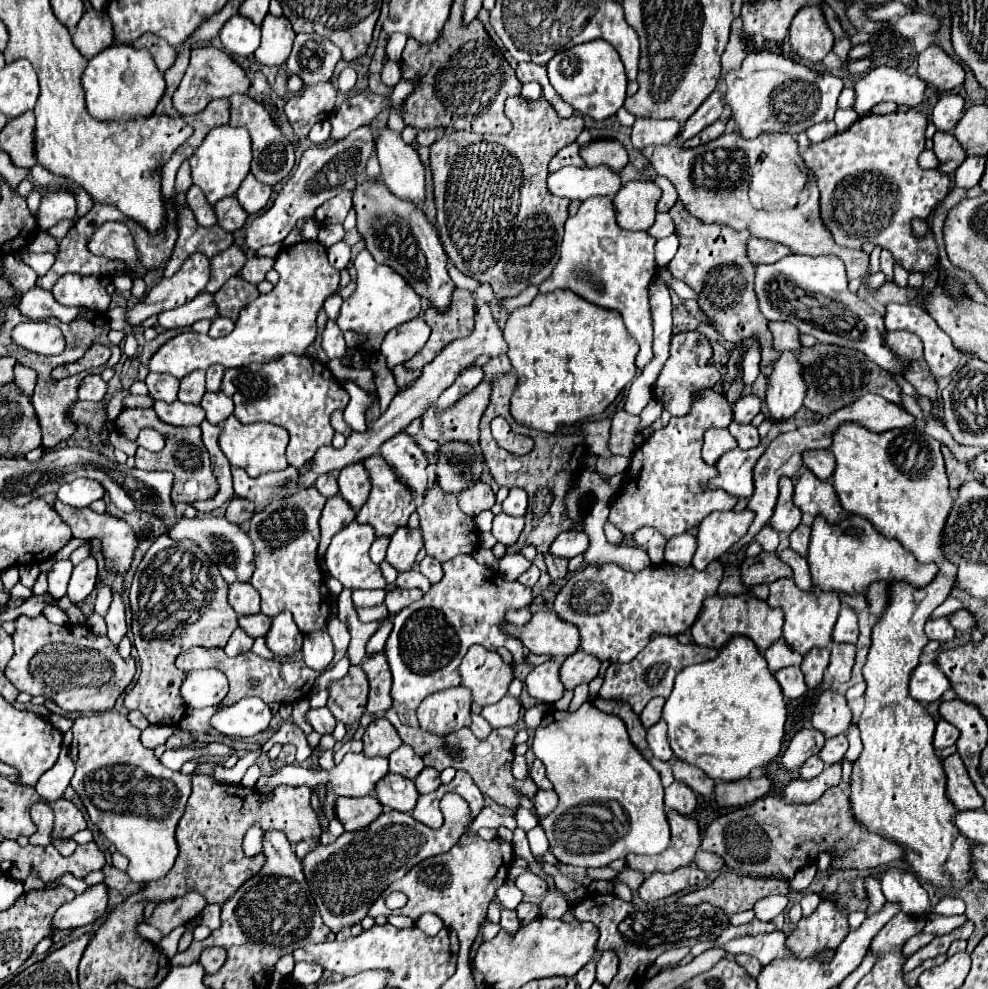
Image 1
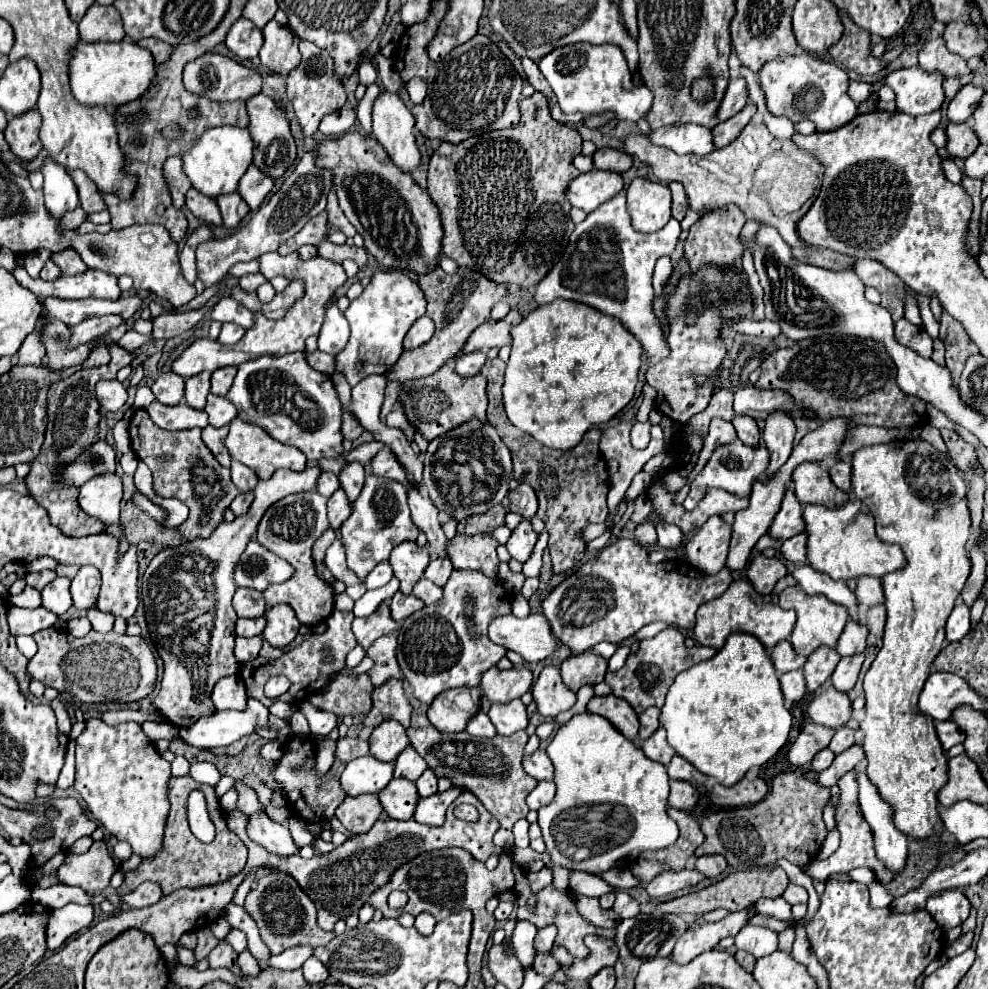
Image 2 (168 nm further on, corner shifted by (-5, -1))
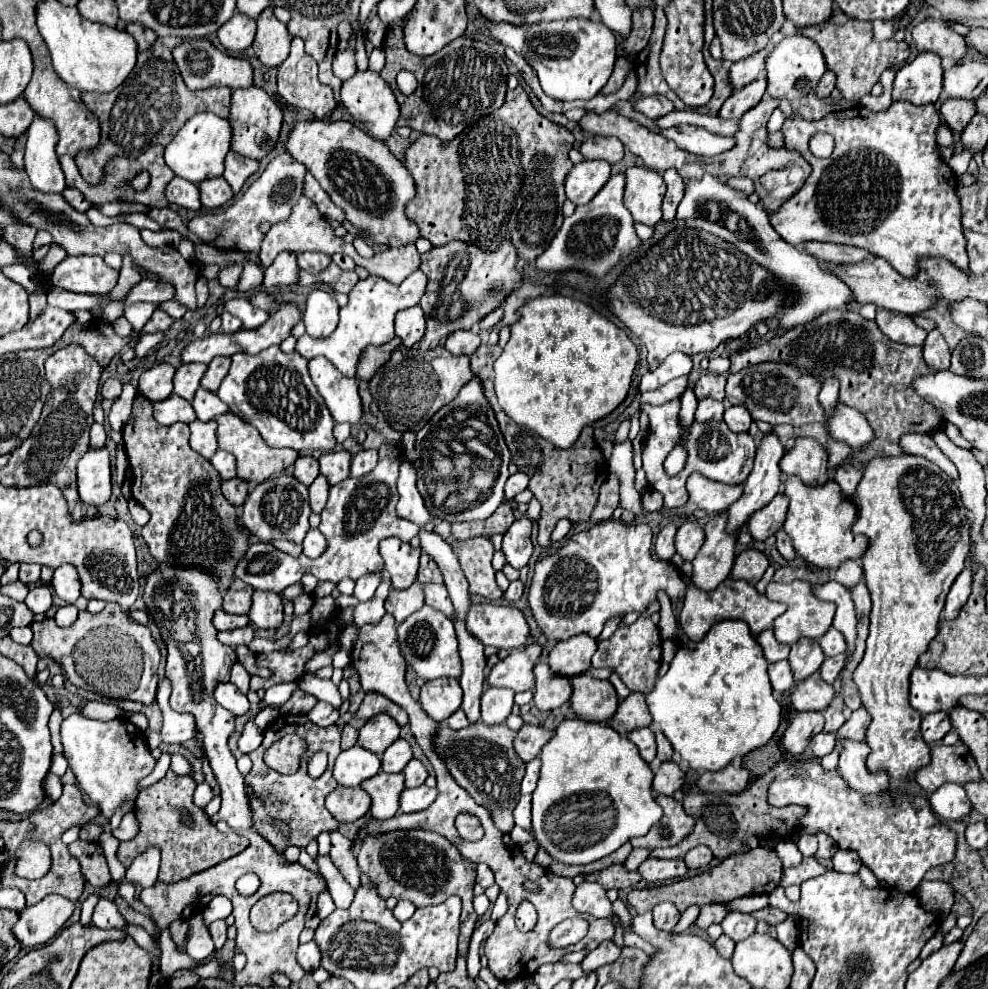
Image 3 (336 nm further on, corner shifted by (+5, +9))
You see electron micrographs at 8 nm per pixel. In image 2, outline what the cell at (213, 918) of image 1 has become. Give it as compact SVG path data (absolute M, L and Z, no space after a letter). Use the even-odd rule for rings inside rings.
M238 929L230 931L230 935L226 937L226 941L228 941L238 953L242 953L242 951L246 949L246 935L244 935L242 931L238 931Z

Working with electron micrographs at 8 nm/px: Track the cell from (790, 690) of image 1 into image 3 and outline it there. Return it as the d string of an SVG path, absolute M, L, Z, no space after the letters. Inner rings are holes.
M778 661L778 663L770 663L768 665L768 675L772 681L774 691L784 693L788 689L794 687L794 679L792 679L792 669L788 665L788 661Z

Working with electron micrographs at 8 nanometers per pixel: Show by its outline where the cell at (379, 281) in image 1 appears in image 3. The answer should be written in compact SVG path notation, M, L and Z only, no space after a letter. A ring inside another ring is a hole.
M414 271L408 275L402 285L394 285L382 277L368 277L358 281L348 293L348 303L340 309L340 323L336 331L326 339L312 339L302 335L296 343L296 351L309 361L317 355L328 356L332 365L346 377L356 375L356 367L360 363L360 353L368 345L384 345L394 337L394 315L400 309L414 307L426 289L426 275L422 271Z

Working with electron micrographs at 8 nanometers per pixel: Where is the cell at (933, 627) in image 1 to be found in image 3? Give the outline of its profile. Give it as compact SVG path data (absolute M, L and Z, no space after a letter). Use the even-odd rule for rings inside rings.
M964 569L954 585L950 587L950 593L946 597L946 607L944 607L944 619L946 621L954 621L962 609L962 605L966 603L968 595L970 595L970 585L972 585L972 573L968 569Z

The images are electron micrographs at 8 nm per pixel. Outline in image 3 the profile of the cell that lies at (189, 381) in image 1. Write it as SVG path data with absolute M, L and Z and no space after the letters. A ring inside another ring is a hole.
M188 363L180 365L174 375L174 393L186 401L192 401L196 389L200 387L200 379L206 371L204 363Z

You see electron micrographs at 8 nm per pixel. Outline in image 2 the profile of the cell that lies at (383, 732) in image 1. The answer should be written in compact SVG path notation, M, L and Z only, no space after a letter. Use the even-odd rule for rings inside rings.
M384 721L370 735L370 755L380 761L396 761L396 757L408 747L406 729L396 721Z

